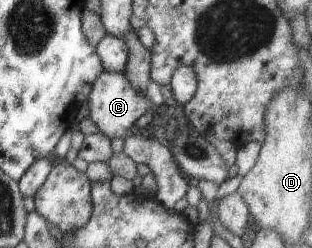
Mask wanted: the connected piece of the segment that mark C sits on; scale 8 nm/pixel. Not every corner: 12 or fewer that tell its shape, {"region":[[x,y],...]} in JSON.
{"region":[[104,71],[87,102],[109,139],[125,138],[152,106],[123,73]]}

